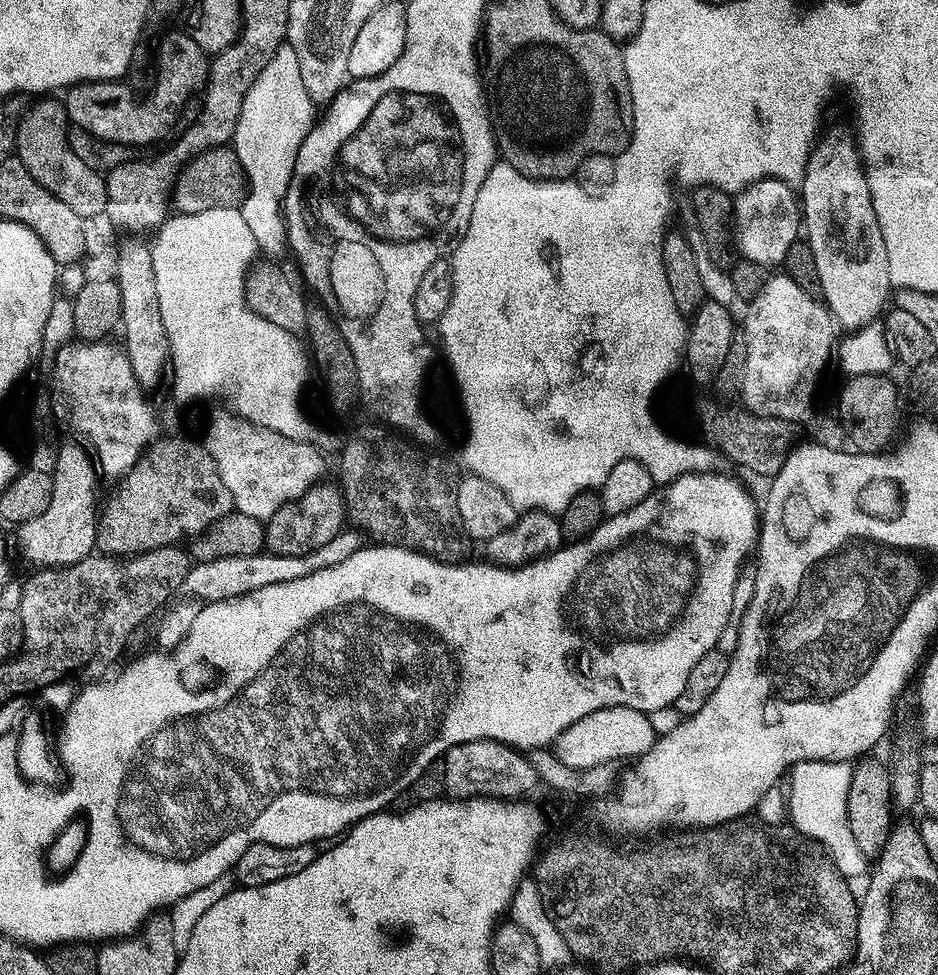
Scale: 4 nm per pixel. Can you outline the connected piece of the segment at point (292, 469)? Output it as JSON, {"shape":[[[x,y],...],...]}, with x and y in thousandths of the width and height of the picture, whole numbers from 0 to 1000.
{"shape":[[[258,433],[236,434],[225,443],[224,470],[228,470],[232,486],[237,486],[241,503],[245,503],[251,524],[267,527],[267,531],[285,535],[301,518],[317,513],[344,489],[341,487],[346,469],[329,455],[319,455],[295,443]]]}

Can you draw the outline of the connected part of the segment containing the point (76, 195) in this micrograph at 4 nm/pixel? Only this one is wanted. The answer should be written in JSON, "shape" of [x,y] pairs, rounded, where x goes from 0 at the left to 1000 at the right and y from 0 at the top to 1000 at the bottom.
{"shape":[[[43,101],[39,107],[31,106],[26,111],[23,118],[17,129],[17,141],[15,149],[15,160],[23,166],[23,170],[28,170],[28,174],[32,178],[32,183],[36,183],[36,187],[41,187],[45,191],[49,191],[49,195],[53,195],[53,199],[58,199],[58,203],[62,203],[69,211],[75,211],[75,215],[79,215],[79,219],[91,224],[97,222],[110,223],[115,216],[115,191],[112,182],[106,176],[101,176],[96,170],[92,170],[92,166],[87,166],[79,159],[79,154],[75,154],[72,149],[72,133],[75,124],[72,118],[68,116],[68,108],[60,101]]]}

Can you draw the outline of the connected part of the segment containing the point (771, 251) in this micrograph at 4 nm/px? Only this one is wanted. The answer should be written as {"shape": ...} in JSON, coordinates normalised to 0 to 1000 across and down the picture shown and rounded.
{"shape":[[[820,183],[809,185],[795,191],[783,201],[783,250],[789,253],[788,262],[800,269],[808,269],[816,277],[823,277],[826,273],[835,272],[838,256],[846,252],[849,246],[855,242],[855,210],[846,196],[845,190],[837,185]]]}

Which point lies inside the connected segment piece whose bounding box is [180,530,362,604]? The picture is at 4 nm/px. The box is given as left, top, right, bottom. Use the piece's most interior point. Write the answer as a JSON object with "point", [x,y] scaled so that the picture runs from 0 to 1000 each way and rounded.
{"point":[241,593]}

